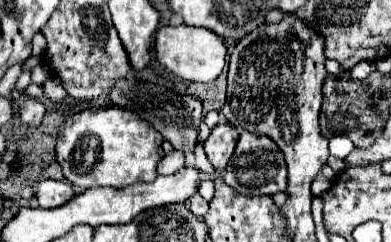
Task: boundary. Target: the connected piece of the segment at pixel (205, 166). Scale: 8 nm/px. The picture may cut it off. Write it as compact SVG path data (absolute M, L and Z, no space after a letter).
M198 138L198 142L196 142L196 148L194 148L194 154L196 154L196 164L194 166L198 166L198 170L202 170L202 172L206 172L206 174L214 174L216 170L210 166L210 162L208 162L208 158L206 158L206 154L204 154L204 150L202 150L202 138Z

